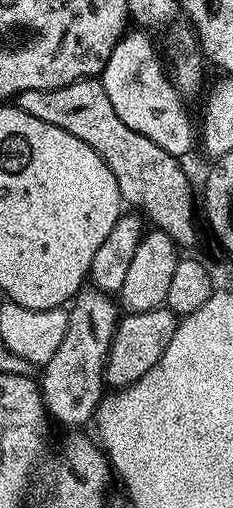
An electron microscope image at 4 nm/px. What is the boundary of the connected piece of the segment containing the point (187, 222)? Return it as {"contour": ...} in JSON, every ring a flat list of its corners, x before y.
{"contour":[[97,78,81,79,72,85,56,89,28,89,16,96,16,106,30,117,40,117,48,125,56,125,72,137,80,137,86,145,98,151,98,156,112,169,116,183,120,185,123,204,142,212,154,223,157,230,168,233,179,248,185,249,194,243,198,231,194,228,194,187,181,167,179,156,168,153,148,141,144,133,128,129,124,121,112,109,108,93]]}

